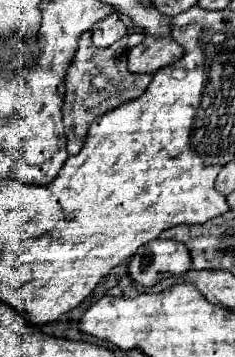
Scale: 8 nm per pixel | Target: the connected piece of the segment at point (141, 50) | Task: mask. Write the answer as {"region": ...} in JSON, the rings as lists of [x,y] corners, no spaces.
{"region":[[[145,37],[143,43],[129,49],[129,69],[133,73],[155,73],[183,57],[183,47],[171,37]]]}

